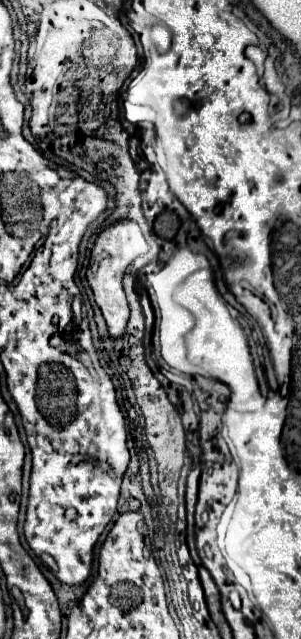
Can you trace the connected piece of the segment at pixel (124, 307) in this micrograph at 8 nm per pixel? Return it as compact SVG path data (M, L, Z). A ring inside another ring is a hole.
M120 221L116 225L110 225L108 229L104 229L92 249L92 257L90 257L90 267L86 271L86 279L94 291L94 299L96 305L100 307L106 323L108 323L108 333L112 339L120 339L120 335L126 331L126 323L130 317L130 307L128 307L128 299L124 295L124 287L122 287L122 277L124 271L128 269L128 265L140 257L148 253L148 243L140 231L140 227L134 221Z

